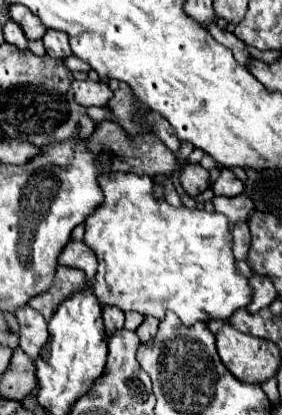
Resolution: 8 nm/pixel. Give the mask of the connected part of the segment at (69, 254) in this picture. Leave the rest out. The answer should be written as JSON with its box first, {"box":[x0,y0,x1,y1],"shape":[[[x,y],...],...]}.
{"box":[60,241,96,281],"shape":[[[70,241],[62,255],[60,255],[60,265],[64,267],[74,267],[74,269],[82,269],[86,273],[86,279],[92,281],[94,273],[96,273],[96,257],[92,253],[92,249],[88,249],[84,243],[80,241]]]}

